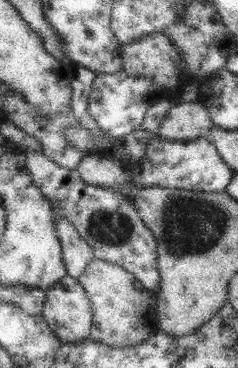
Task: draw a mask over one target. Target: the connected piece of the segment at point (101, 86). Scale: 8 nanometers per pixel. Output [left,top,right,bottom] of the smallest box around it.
[88,70,162,137]

